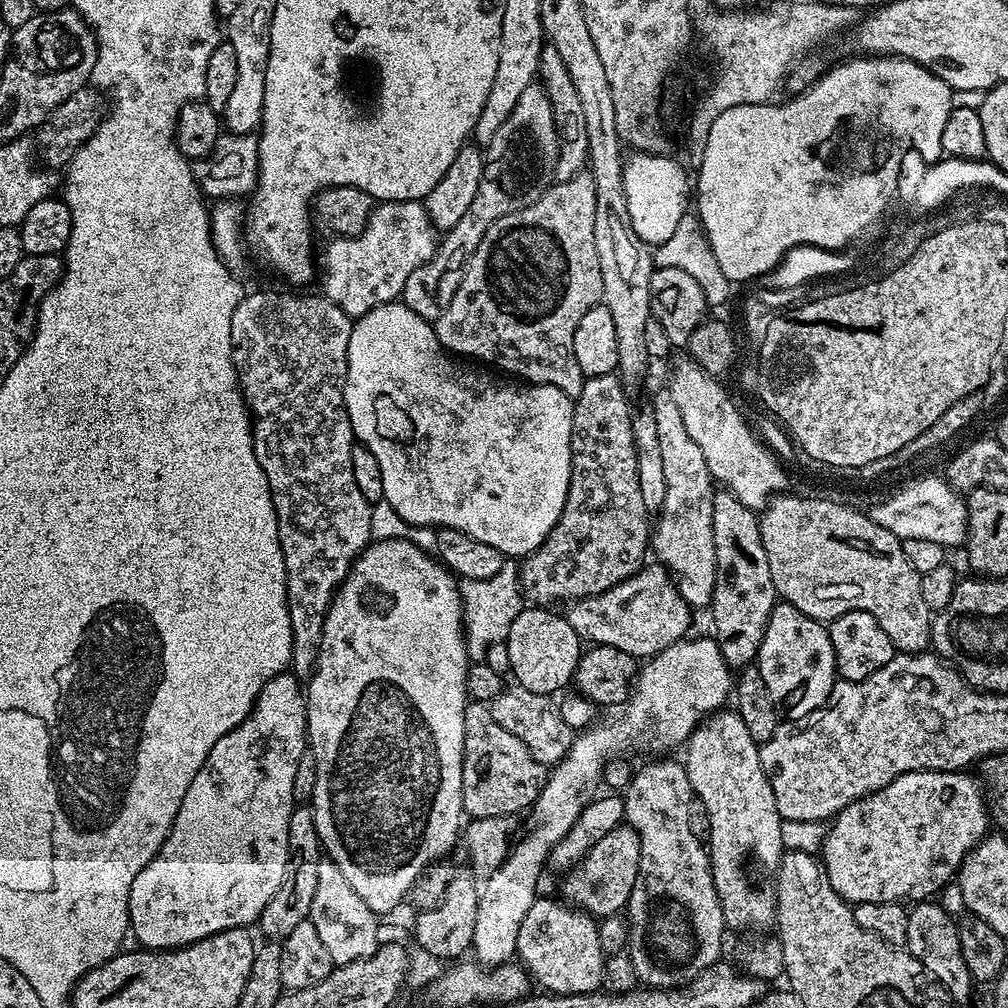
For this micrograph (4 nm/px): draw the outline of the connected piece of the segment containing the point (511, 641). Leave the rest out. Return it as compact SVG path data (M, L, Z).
M528 606L514 618L506 641L508 664L516 675L515 683L534 694L552 696L559 688L573 683L582 655L582 637L570 626L567 615L544 606Z

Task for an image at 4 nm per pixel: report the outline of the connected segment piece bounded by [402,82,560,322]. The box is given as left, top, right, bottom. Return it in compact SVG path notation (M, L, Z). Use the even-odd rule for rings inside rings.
M533 82L522 90L518 106L514 106L510 118L502 122L498 134L494 134L486 146L482 181L465 216L443 235L432 259L416 267L406 280L402 293L405 303L424 319L435 321L457 292L469 259L485 237L486 230L498 218L532 205L545 189L552 186L559 153L560 135L556 133L548 92L543 84Z

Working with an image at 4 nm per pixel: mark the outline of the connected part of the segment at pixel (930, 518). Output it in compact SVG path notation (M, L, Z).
M943 475L920 476L904 484L893 496L870 508L872 520L882 530L890 530L899 540L926 538L938 542L945 550L952 550L955 544L963 545L968 539L968 505L965 497L957 492Z

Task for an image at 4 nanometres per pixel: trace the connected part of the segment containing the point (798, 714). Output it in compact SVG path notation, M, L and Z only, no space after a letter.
M777 602L766 622L758 667L770 698L787 719L797 720L824 707L838 679L828 629L821 621L802 614L793 604Z

